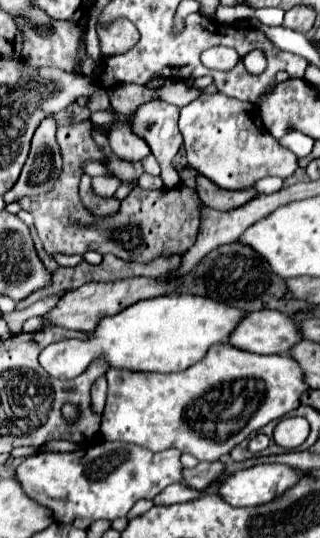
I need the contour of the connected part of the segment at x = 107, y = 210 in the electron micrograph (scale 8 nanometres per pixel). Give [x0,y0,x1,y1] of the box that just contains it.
[80,176,120,216]

